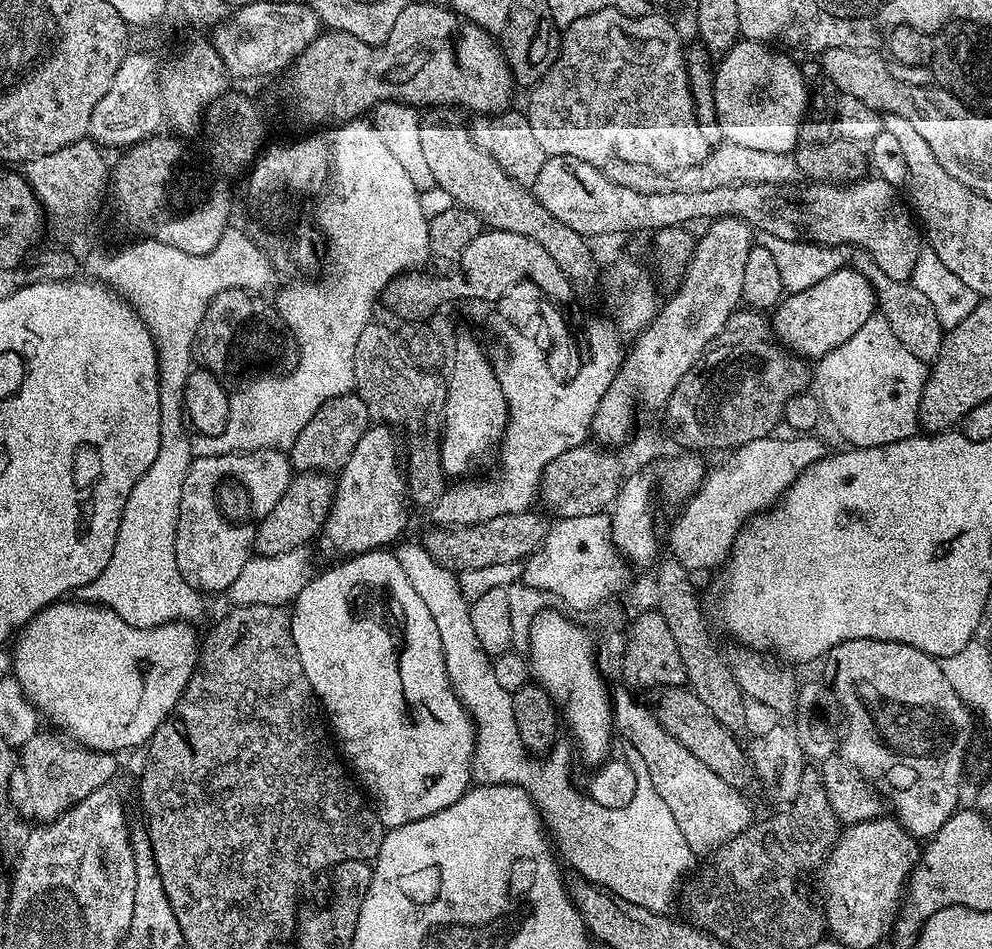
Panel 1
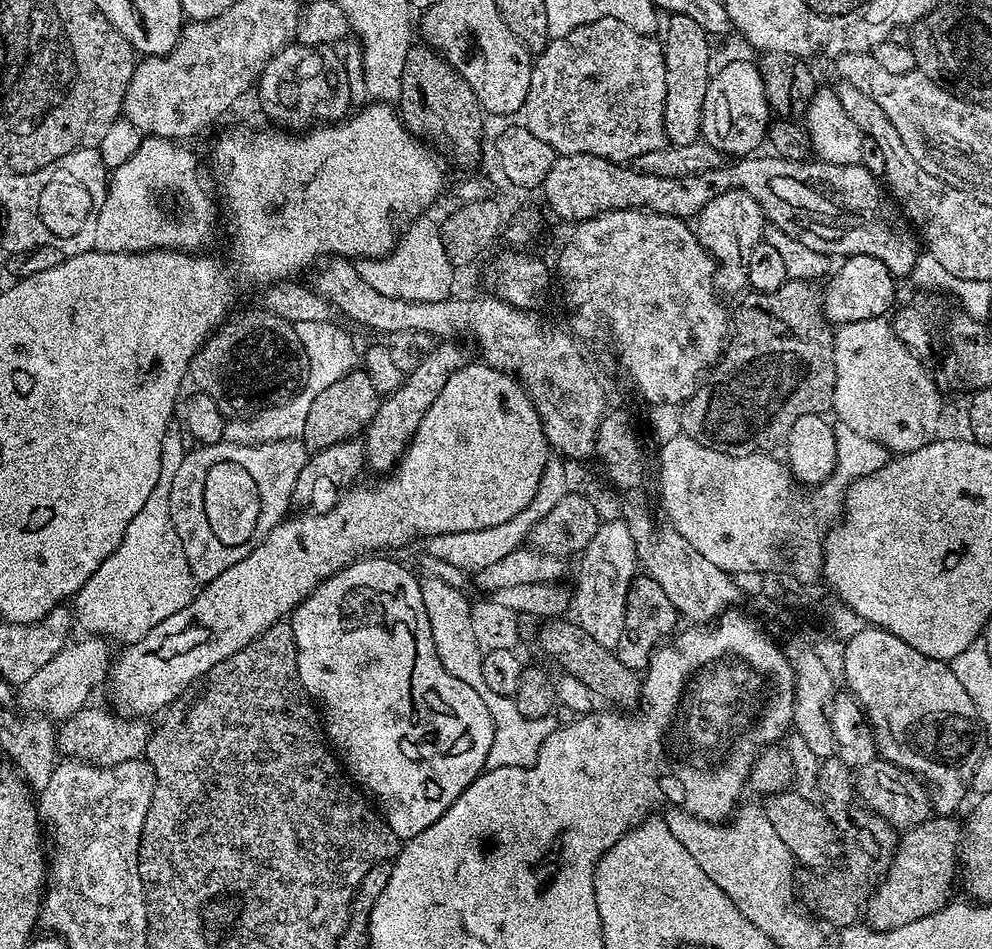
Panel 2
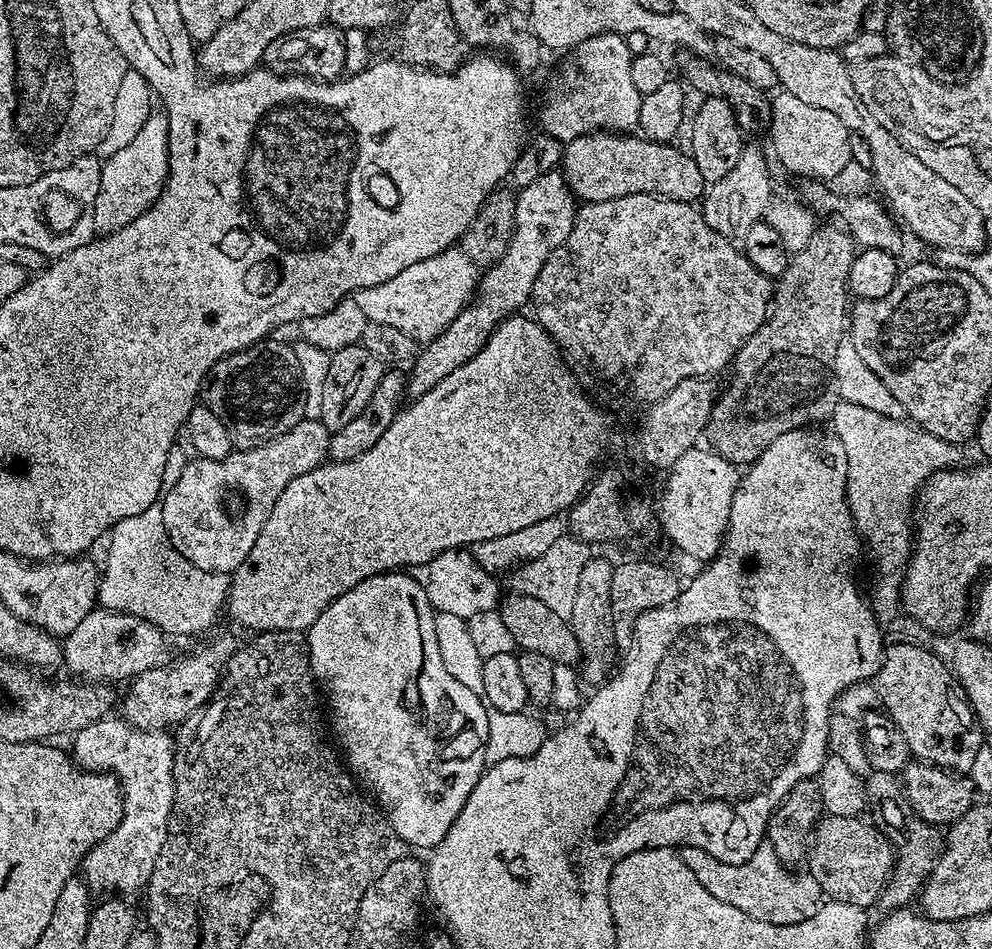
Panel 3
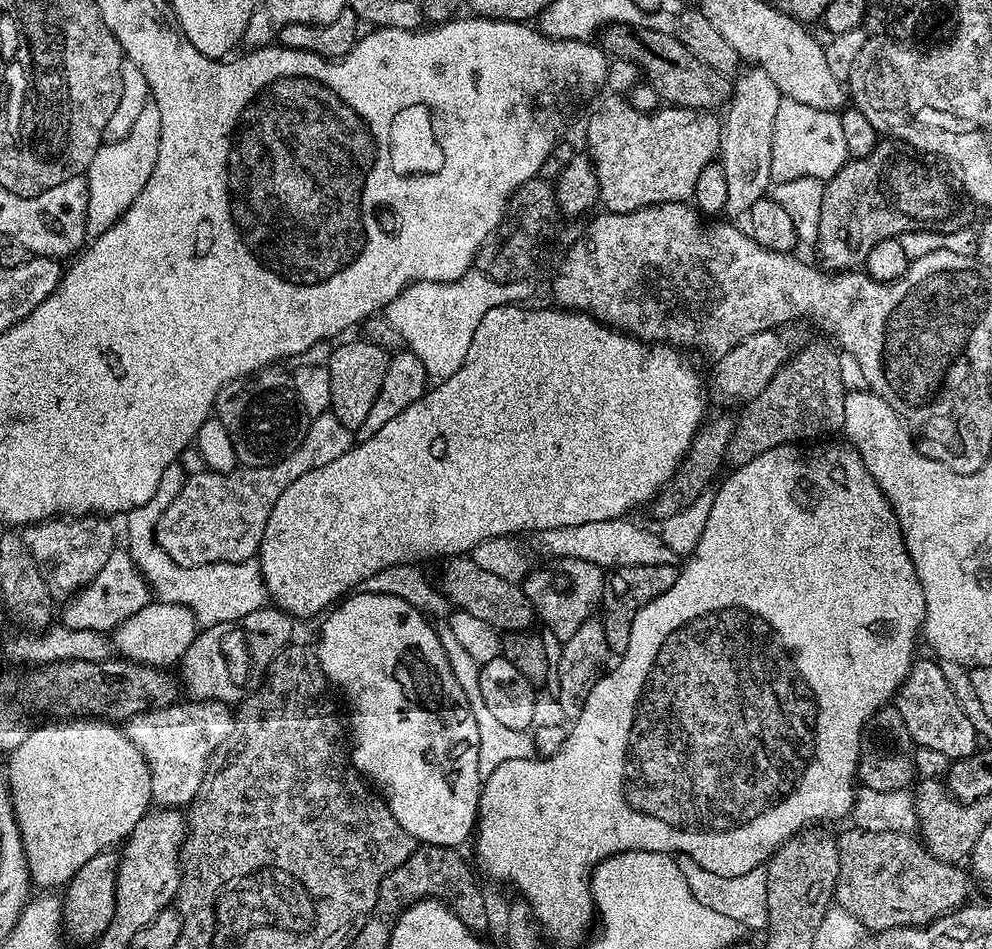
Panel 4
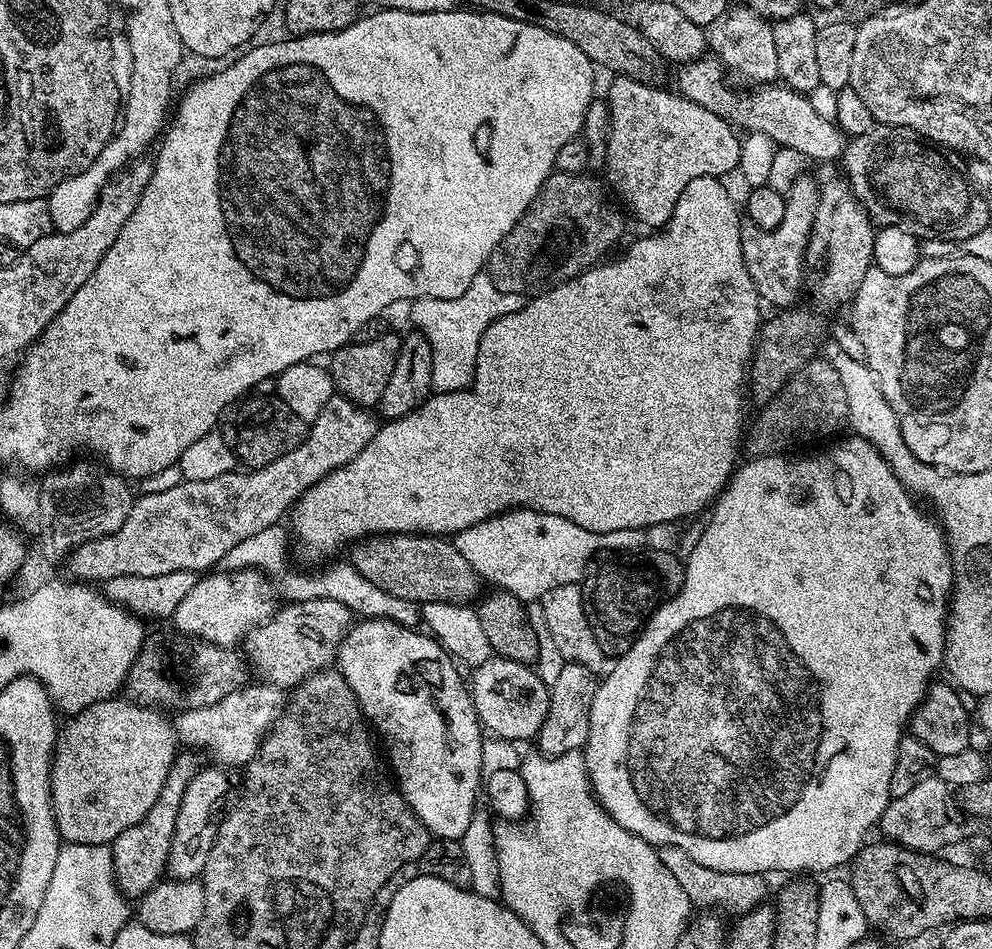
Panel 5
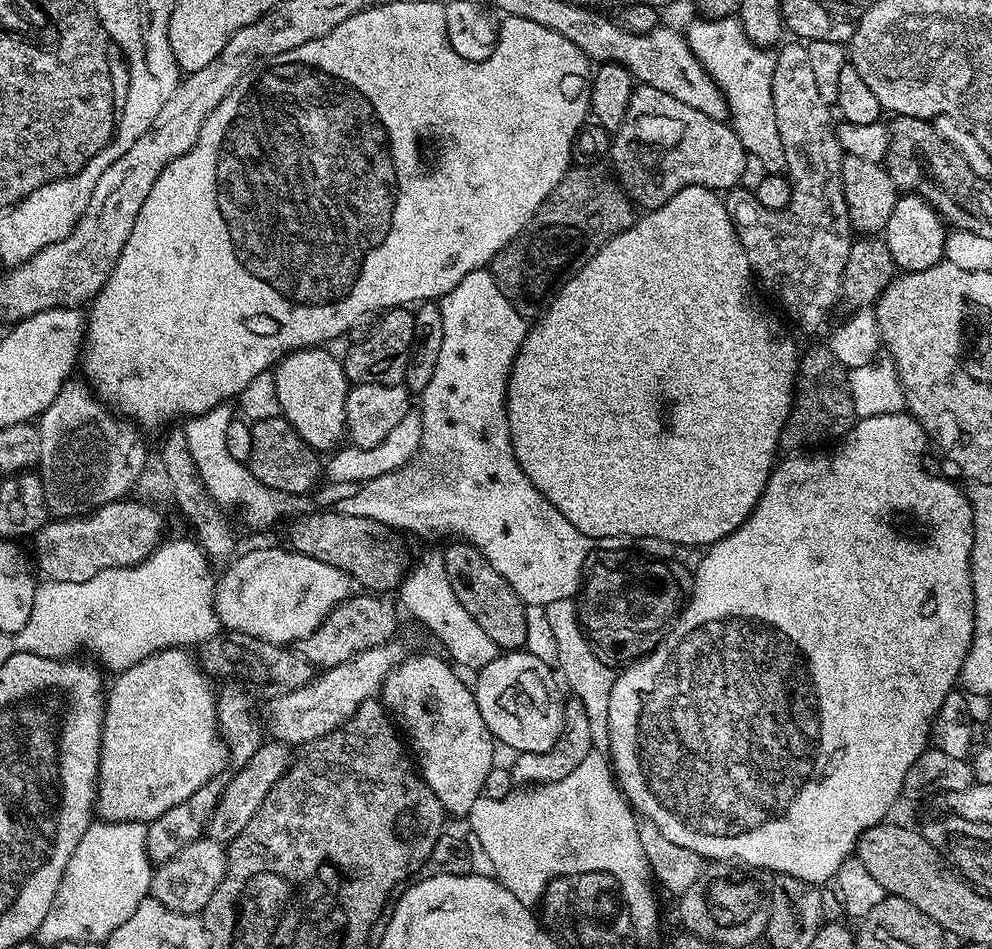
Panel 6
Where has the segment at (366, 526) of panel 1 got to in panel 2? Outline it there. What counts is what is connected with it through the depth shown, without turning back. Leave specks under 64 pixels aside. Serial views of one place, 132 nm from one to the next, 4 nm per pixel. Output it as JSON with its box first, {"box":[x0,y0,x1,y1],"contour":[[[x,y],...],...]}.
{"box":[363,342,466,474],"contour":[[[440,342],[414,366],[414,370],[407,373],[398,390],[387,393],[381,399],[374,418],[368,423],[363,433],[364,455],[369,469],[373,468],[376,474],[387,474],[400,463],[408,444],[414,438],[426,410],[434,406],[438,394],[442,394],[442,386],[450,382],[450,374],[454,374],[466,363],[464,352],[456,342]]]}

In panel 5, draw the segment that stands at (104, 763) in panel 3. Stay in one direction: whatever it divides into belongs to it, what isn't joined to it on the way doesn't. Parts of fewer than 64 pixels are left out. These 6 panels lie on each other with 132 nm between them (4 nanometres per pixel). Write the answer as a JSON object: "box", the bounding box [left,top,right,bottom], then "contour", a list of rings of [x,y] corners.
{"box":[174,682,285,769],"contour":[[[263,682],[249,683],[234,694],[226,694],[226,698],[214,702],[214,706],[190,708],[179,713],[174,720],[177,741],[181,745],[188,744],[184,746],[192,750],[205,748],[217,765],[239,769],[256,757],[264,737],[283,714],[285,703],[285,689]]]}

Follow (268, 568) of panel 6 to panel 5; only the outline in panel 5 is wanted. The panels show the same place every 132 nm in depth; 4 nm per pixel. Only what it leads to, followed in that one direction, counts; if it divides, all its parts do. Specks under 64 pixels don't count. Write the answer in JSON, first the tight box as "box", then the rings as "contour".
{"box":[170,568,278,648],"contour":[[[247,568],[241,569],[237,571],[235,574],[224,574],[228,576],[212,576],[216,574],[204,574],[199,577],[197,585],[194,586],[192,590],[190,590],[190,594],[186,595],[186,598],[182,599],[182,602],[178,603],[178,608],[175,613],[170,617],[171,623],[176,623],[174,625],[175,631],[179,633],[179,635],[187,636],[189,638],[195,638],[198,640],[205,640],[208,644],[216,644],[220,648],[231,648],[233,646],[239,645],[241,641],[243,641],[244,637],[247,636],[248,632],[252,628],[257,628],[263,620],[267,620],[269,616],[272,615],[273,612],[276,611],[278,607],[278,596],[277,593],[273,590],[271,583],[265,579],[263,575],[255,568]]]}

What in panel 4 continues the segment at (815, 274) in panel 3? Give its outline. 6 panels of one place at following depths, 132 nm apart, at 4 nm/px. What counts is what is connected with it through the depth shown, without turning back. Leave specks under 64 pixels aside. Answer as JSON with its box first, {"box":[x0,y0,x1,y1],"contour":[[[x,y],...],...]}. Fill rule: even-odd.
{"box":[724,139,974,469],"contour":[[[881,139],[875,146],[874,150],[870,150],[870,154],[866,154],[857,160],[849,159],[848,163],[842,165],[838,170],[838,174],[834,174],[827,180],[824,185],[824,193],[822,194],[822,222],[818,222],[818,238],[816,244],[820,248],[820,256],[824,259],[823,267],[831,270],[833,273],[839,274],[849,270],[856,270],[863,265],[865,258],[870,254],[870,250],[874,250],[874,246],[878,246],[878,242],[883,240],[895,240],[906,231],[932,231],[932,232],[952,232],[962,230],[969,227],[973,223],[972,211],[974,205],[971,200],[967,199],[965,193],[961,191],[955,183],[952,184],[935,168],[923,155],[917,154],[915,151],[909,150],[905,145],[891,139]],[[812,344],[801,347],[795,355],[778,369],[769,384],[756,398],[745,403],[734,420],[732,437],[724,455],[733,469],[754,462],[766,450],[796,446],[801,442],[812,442],[815,436],[827,432],[839,433],[844,427],[846,389],[839,369],[839,355],[835,347]]]}

